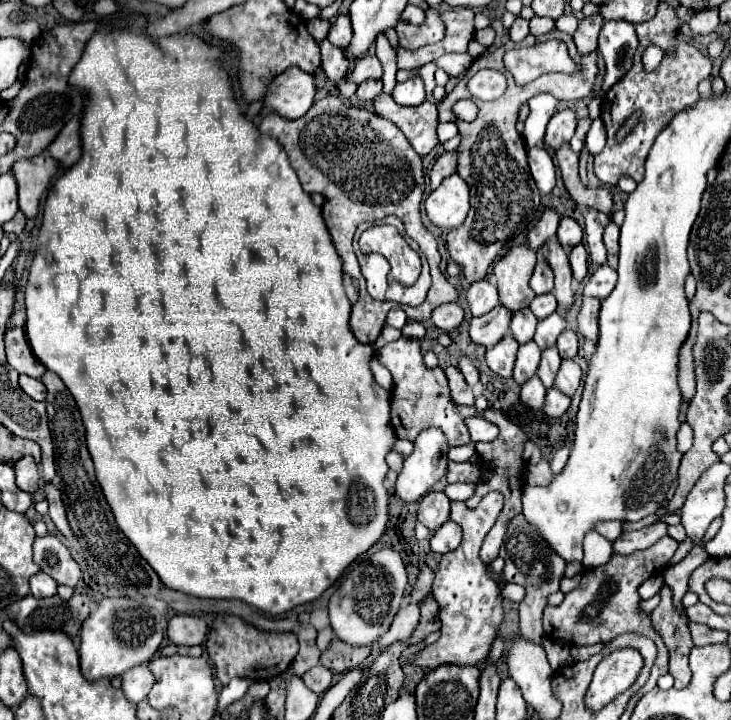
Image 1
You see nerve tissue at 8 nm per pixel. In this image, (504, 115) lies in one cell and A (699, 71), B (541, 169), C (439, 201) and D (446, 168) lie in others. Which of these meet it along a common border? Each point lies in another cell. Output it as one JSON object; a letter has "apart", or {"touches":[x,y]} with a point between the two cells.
{"A":{"touches":[600,107]},"B":{"touches":[531,174]},"C":{"touches":[469,200]},"D":{"touches":[457,160]}}

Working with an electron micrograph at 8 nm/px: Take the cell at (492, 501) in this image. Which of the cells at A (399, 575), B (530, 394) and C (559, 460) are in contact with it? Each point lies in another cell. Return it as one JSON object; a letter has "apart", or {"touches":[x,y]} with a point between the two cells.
{"A":"apart","B":"apart","C":"apart"}

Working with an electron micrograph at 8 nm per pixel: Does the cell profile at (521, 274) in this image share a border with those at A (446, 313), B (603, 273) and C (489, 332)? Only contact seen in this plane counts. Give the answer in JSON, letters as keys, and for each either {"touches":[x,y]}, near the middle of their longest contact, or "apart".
{"A":"apart","B":"apart","C":{"touches":[506,307]}}

